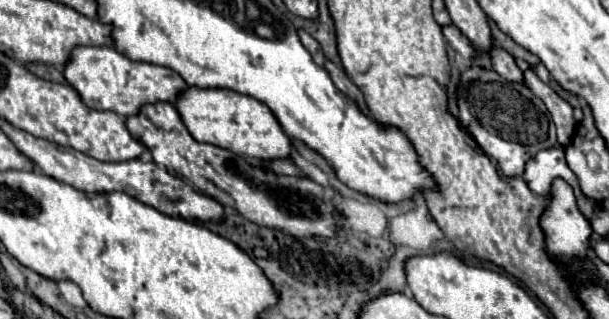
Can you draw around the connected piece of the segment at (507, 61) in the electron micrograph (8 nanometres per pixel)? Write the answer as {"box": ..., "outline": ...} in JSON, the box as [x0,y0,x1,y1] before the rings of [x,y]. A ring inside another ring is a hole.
{"box":[489,46,523,82],"outline":[[[491,46],[489,48],[489,58],[493,62],[493,70],[499,72],[503,78],[511,80],[511,82],[523,82],[523,72],[517,68],[513,56],[509,52],[505,52],[501,46]]]}

